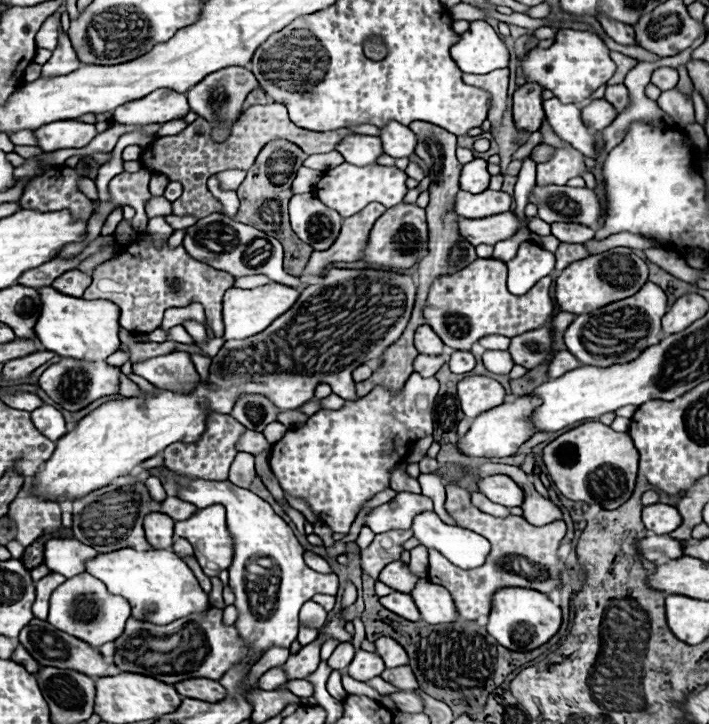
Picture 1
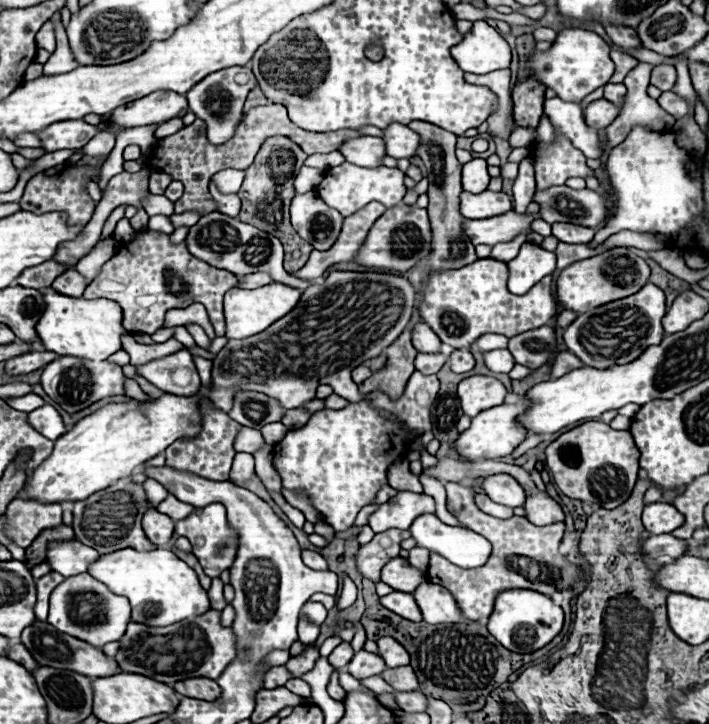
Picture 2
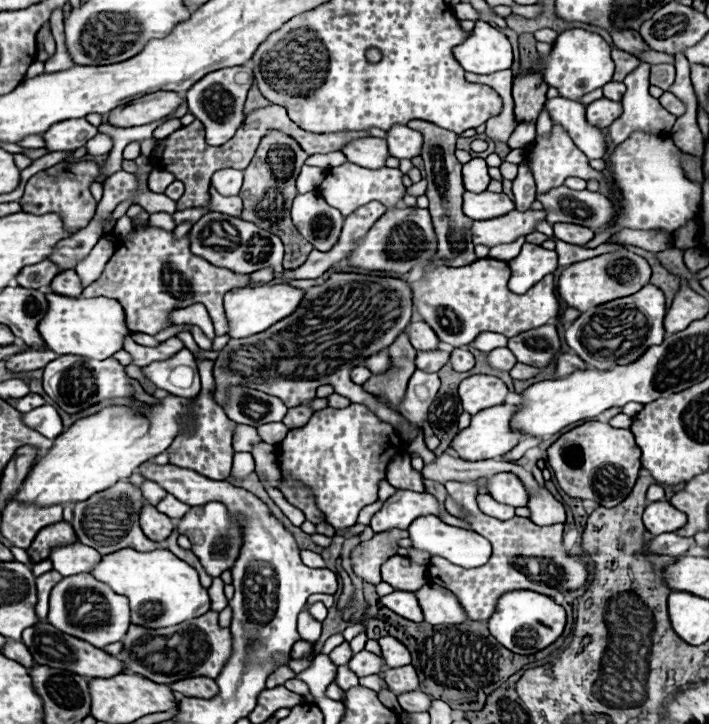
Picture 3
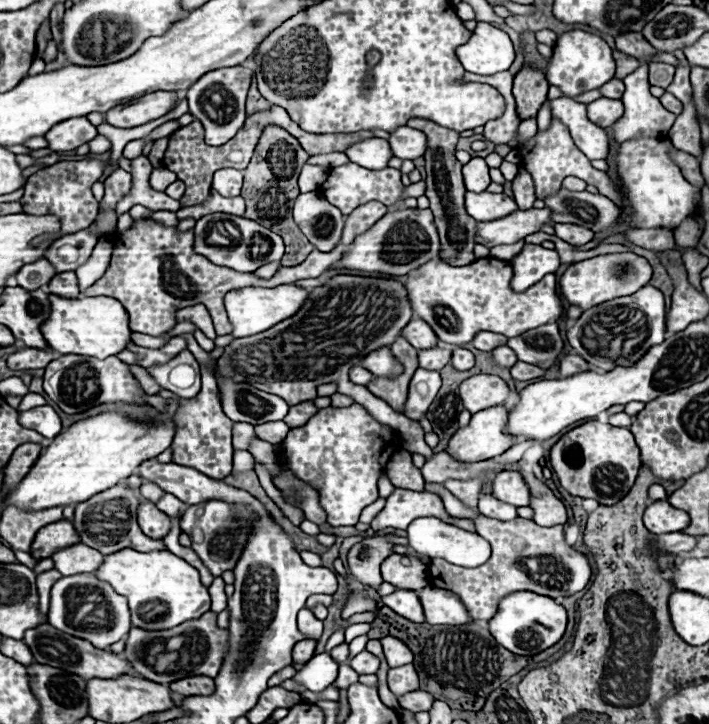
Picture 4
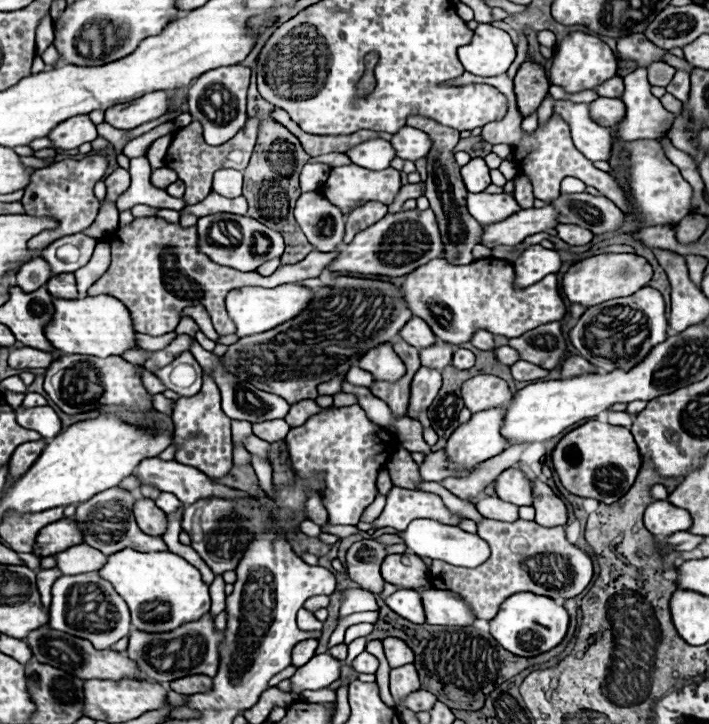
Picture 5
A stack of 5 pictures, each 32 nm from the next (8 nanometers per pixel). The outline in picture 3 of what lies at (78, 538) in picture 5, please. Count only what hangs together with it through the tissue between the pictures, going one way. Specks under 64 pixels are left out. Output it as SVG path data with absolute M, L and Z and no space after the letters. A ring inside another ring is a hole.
M60 522L56 526L40 530L40 534L34 538L32 546L26 552L28 552L30 560L32 560L32 564L38 564L38 562L42 562L42 560L48 558L48 554L50 554L50 550L54 546L70 544L70 542L76 542L76 540L78 538L76 538L72 526L66 524L66 522Z

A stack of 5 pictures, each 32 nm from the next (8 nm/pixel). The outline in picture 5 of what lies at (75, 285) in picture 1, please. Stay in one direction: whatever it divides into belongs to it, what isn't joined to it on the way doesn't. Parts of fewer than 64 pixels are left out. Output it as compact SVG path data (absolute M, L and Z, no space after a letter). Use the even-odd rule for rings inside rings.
M58 274L58 276L52 276L48 280L46 288L56 298L78 298L74 274Z

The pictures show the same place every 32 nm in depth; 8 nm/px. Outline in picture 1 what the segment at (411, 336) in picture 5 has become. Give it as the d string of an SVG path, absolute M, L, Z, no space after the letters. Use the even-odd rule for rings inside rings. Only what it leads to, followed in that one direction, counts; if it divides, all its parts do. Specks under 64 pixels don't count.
M420 326L414 336L414 346L418 348L420 354L430 354L430 356L440 356L444 354L444 342L430 330L430 326Z

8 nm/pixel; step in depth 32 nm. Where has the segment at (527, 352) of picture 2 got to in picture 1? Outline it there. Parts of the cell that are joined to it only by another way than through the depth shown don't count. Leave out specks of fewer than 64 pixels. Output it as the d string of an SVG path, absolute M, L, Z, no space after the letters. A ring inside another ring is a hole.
M542 326L530 330L528 334L520 334L512 338L508 352L514 364L520 364L524 368L534 368L552 354L552 330Z

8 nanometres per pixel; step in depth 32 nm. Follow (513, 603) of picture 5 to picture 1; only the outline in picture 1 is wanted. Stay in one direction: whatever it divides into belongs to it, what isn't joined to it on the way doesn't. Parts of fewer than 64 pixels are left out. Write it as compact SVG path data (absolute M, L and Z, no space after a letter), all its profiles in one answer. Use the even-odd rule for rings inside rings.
M500 588L492 596L492 610L488 614L488 634L504 648L514 652L530 652L546 644L560 628L562 612L548 600L546 594L532 588Z

